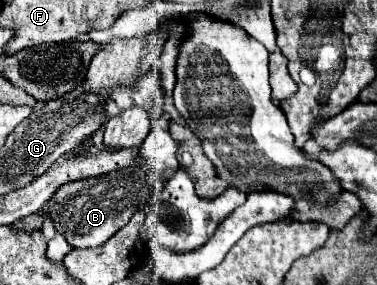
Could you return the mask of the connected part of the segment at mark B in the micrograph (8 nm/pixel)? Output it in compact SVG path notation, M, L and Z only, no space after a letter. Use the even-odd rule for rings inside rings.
M154 126L138 150L142 158L138 158L132 166L62 186L50 200L50 206L46 208L56 230L62 232L74 248L102 246L124 224L128 224L132 214L140 208L140 202L148 204L148 200L150 200L148 190L156 190L156 192L162 190L168 176L174 174L174 170L178 168L176 150L178 150L178 144L172 140L168 130ZM152 158L166 158L166 174L158 174L154 170Z

